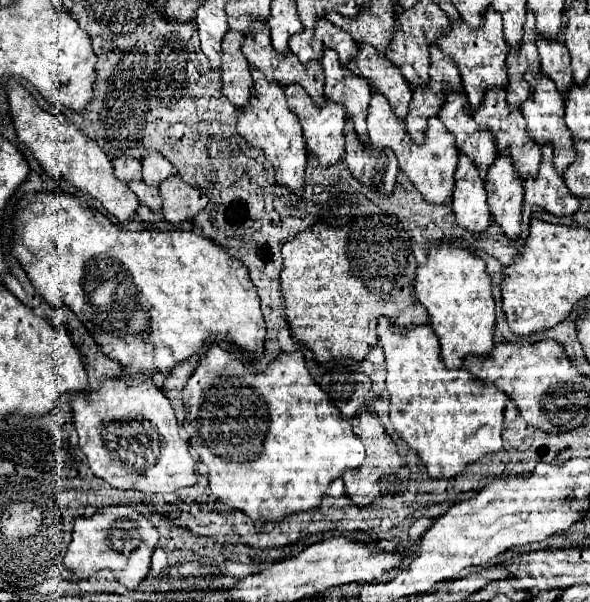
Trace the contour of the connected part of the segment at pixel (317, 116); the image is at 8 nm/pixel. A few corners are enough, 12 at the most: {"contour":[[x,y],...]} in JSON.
{"contour":[[302,86],[284,88],[320,166],[344,158],[342,106],[316,106]]}

